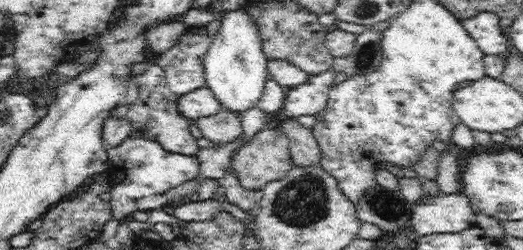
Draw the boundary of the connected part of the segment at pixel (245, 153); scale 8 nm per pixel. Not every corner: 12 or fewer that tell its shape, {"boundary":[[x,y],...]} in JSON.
{"boundary":[[263,127],[230,165],[245,189],[262,190],[293,167],[287,135]]}

